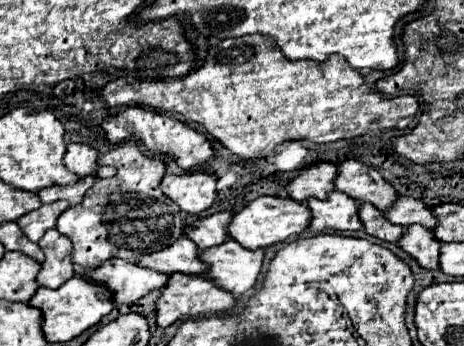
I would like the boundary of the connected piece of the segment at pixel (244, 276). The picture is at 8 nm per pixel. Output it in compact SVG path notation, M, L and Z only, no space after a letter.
M226 240L222 246L214 246L202 252L202 260L210 264L208 276L226 288L234 296L242 296L254 288L262 270L266 250L248 250L234 240Z

